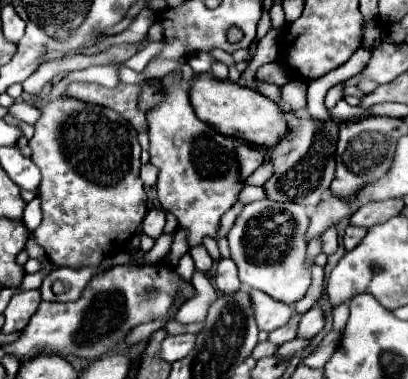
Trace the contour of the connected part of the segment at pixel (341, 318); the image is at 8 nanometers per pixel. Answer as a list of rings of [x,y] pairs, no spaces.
[[[340,304],[332,310],[332,318],[334,318],[334,328],[342,330],[346,320],[348,320],[348,304]]]

